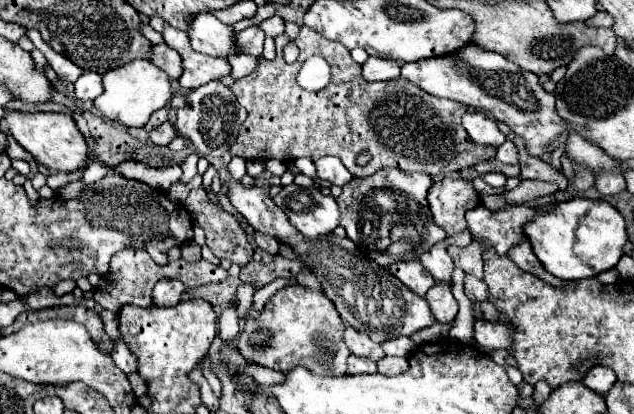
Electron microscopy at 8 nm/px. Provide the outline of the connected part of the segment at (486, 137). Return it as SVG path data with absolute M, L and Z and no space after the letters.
M466 112L462 116L462 124L476 144L500 146L504 142L504 134L486 112Z

